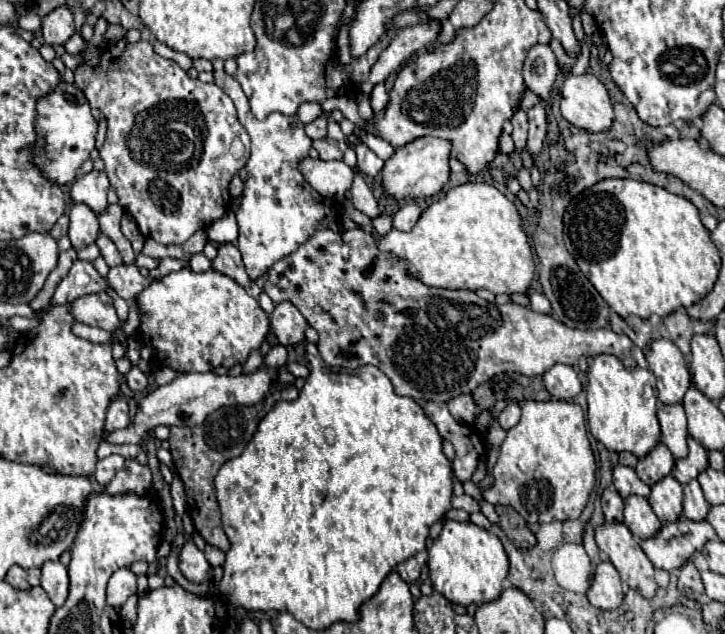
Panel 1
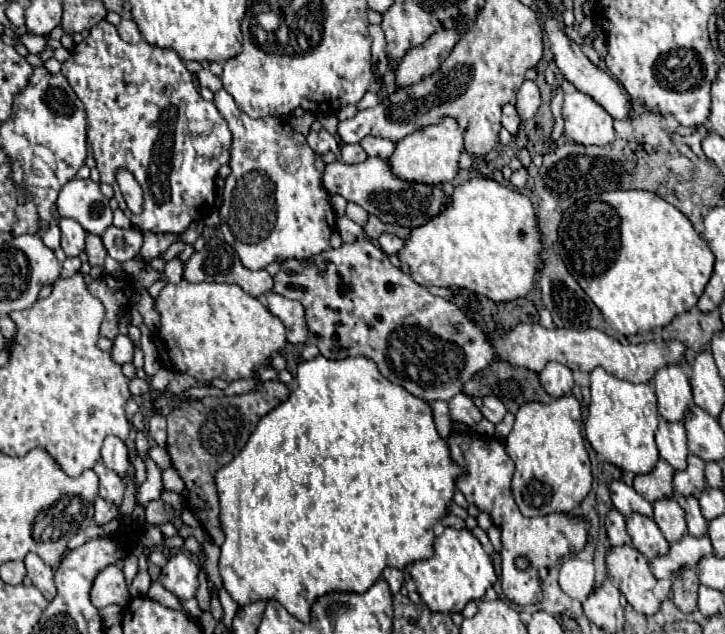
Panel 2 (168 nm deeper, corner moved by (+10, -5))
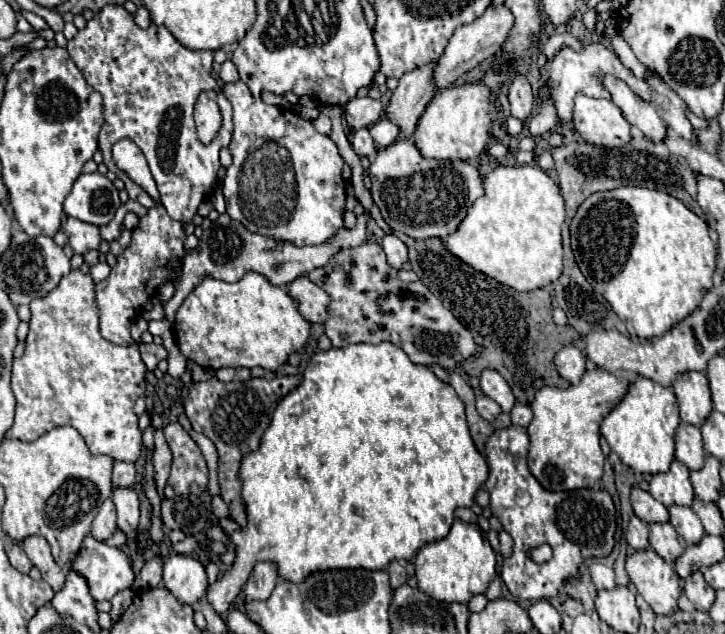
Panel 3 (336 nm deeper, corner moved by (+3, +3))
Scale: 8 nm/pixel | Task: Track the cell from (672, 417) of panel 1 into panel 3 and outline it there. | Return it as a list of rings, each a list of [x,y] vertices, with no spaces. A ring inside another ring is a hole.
[[[679,424],[675,436],[675,456],[689,470],[701,470],[705,464],[705,450],[701,440],[701,430],[691,424]]]

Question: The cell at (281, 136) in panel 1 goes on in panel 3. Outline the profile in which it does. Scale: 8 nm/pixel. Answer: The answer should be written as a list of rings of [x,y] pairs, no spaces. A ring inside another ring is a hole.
[[[243,82],[227,84],[223,92],[233,104],[235,124],[229,144],[233,164],[227,168],[223,178],[227,214],[233,220],[239,220],[245,228],[251,228],[251,232],[275,236],[275,240],[291,240],[293,244],[311,246],[329,240],[343,226],[345,214],[345,180],[341,176],[343,158],[337,150],[337,144],[329,136],[319,134],[313,122],[303,120],[293,110],[281,110],[265,104],[261,98],[255,98]]]

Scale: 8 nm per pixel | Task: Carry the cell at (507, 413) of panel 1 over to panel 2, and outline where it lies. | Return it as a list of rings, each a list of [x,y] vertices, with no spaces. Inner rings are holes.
[[[486,396],[486,398],[484,398],[484,406],[482,406],[482,414],[484,414],[484,418],[490,420],[492,424],[498,424],[498,422],[504,418],[506,408],[504,408],[504,404],[502,404],[500,400],[496,400],[494,396]]]

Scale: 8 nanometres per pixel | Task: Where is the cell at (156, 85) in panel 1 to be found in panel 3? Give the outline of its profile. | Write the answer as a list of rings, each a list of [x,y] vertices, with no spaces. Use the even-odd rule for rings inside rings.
[[[113,4],[101,8],[87,26],[67,42],[67,52],[83,72],[87,84],[103,96],[105,124],[99,134],[99,150],[103,152],[105,166],[125,182],[125,190],[131,200],[151,208],[151,204],[155,204],[153,198],[123,174],[111,158],[111,148],[117,140],[133,140],[149,162],[151,174],[161,192],[161,202],[169,216],[183,224],[193,220],[205,194],[211,194],[215,188],[217,170],[221,166],[219,150],[229,146],[233,132],[231,104],[211,76],[213,52],[193,52],[181,46],[165,26],[151,24],[143,30],[123,6]],[[201,90],[215,90],[223,112],[223,126],[211,144],[201,144],[195,134],[193,104]]]

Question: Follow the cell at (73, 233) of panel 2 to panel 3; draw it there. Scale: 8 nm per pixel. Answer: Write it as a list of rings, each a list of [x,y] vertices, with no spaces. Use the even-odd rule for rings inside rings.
[[[67,218],[63,232],[69,238],[71,248],[75,250],[75,254],[85,254],[89,250],[97,250],[101,244],[101,234],[99,234],[99,226],[75,220],[75,218]]]

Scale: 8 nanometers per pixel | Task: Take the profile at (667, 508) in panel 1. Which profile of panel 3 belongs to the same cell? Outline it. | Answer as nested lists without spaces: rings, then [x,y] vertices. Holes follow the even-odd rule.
[[[671,506],[669,508],[671,514],[671,526],[687,540],[687,544],[699,544],[701,538],[705,536],[703,524],[699,520],[699,516],[687,508],[687,506]]]

